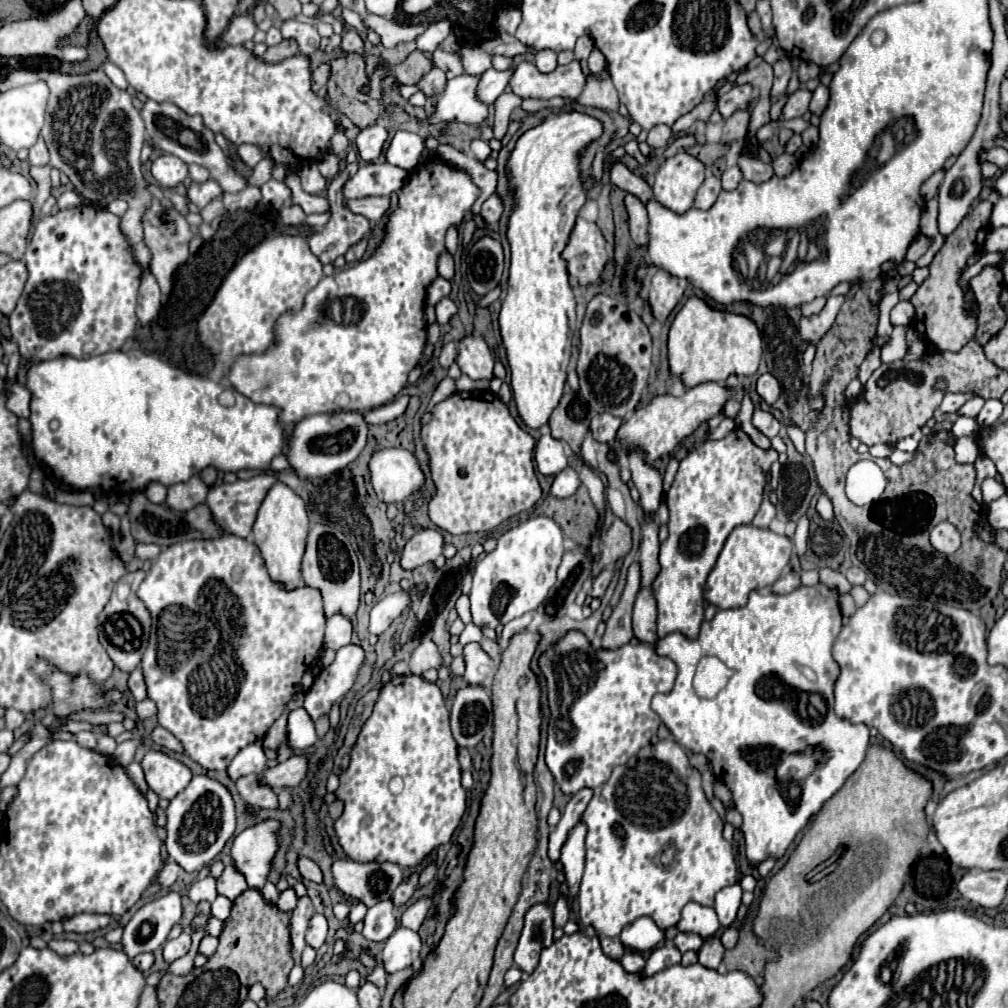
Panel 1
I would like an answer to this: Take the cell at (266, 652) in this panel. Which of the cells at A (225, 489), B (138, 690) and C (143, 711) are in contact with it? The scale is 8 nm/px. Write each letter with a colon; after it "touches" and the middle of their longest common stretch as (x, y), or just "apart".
A: touches (234, 535)
B: touches (143, 680)
C: touches (154, 702)

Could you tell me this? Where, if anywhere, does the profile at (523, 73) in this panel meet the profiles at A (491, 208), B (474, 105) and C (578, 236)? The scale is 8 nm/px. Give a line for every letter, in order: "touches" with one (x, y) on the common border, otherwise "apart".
A: apart
B: apart
C: apart

